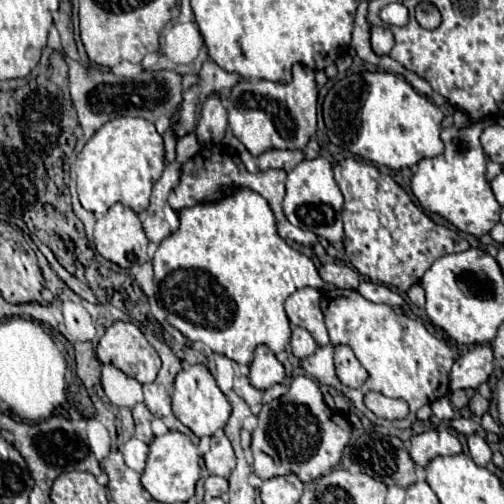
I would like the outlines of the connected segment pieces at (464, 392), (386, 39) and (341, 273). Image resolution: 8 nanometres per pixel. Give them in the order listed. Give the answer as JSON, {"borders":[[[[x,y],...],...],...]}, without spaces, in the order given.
{"borders":[[[[458,389],[458,391],[452,391],[452,405],[454,405],[456,409],[464,407],[474,393],[476,393],[474,389]]],[[[372,27],[370,41],[372,41],[372,49],[376,55],[388,55],[390,49],[394,47],[392,31],[386,27]]],[[[326,263],[320,267],[320,277],[326,283],[336,285],[338,289],[356,289],[360,283],[360,275],[356,269],[350,269],[342,263]]]]}

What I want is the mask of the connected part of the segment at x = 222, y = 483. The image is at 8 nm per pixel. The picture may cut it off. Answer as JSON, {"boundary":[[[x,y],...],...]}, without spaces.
{"boundary":[[[210,475],[204,483],[206,487],[206,495],[208,497],[222,497],[228,491],[228,479],[218,477],[218,475]]]}

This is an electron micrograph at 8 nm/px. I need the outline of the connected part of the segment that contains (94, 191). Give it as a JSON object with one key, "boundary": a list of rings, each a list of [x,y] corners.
{"boundary":[[[120,117],[104,123],[96,135],[84,145],[76,161],[78,197],[86,211],[102,217],[114,203],[122,203],[136,213],[150,203],[154,183],[164,171],[164,143],[156,127],[138,117]]]}

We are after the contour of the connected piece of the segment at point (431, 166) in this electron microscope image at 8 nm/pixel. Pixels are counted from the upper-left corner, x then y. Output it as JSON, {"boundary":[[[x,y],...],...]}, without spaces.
{"boundary":[[[482,123],[468,127],[448,127],[442,129],[442,141],[446,141],[446,151],[432,159],[422,159],[412,177],[412,193],[418,203],[450,221],[464,233],[482,237],[500,221],[500,205],[486,179],[486,155],[480,143]]]}

